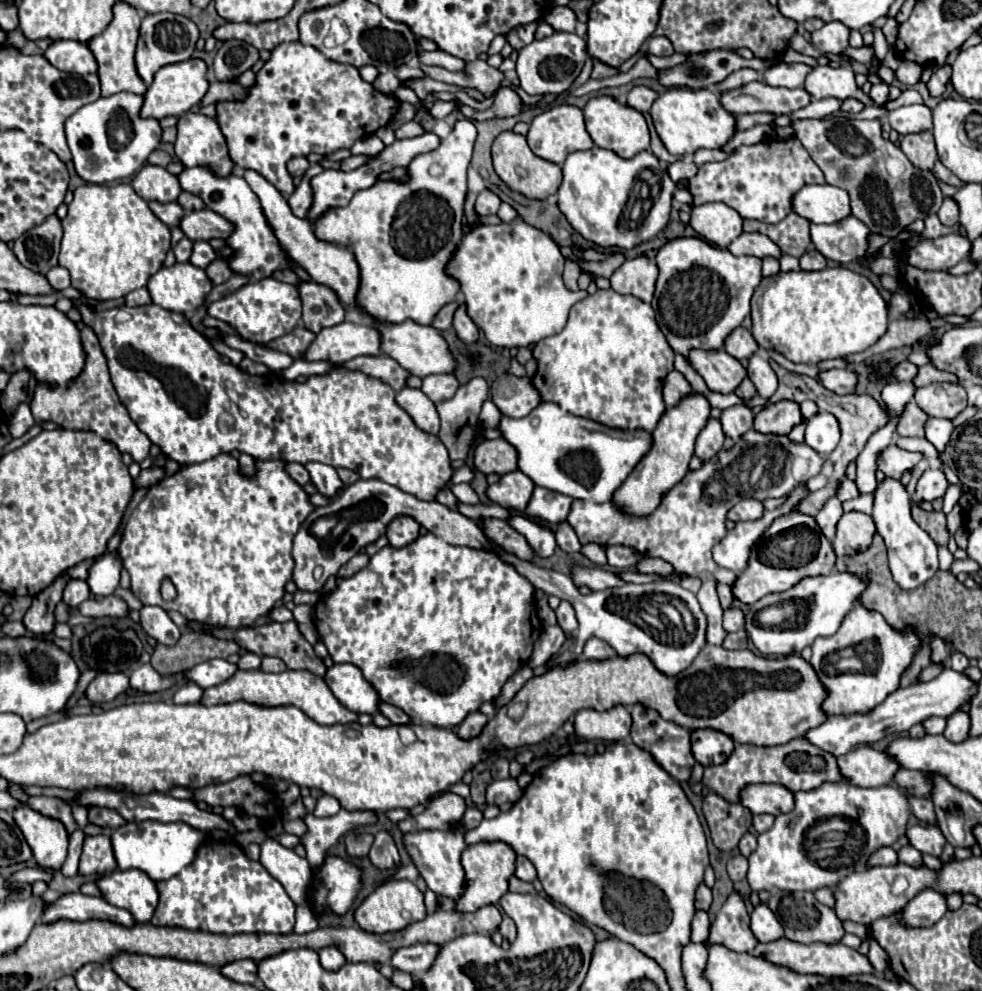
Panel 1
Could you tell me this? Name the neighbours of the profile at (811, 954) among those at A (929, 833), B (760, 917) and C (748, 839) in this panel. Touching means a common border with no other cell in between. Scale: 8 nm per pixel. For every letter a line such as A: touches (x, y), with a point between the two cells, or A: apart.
A: apart
B: touches (772, 941)
C: apart

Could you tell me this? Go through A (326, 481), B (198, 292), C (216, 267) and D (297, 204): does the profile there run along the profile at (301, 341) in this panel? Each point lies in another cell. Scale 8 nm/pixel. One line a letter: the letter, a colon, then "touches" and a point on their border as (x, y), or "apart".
A: apart
B: apart
C: apart
D: apart

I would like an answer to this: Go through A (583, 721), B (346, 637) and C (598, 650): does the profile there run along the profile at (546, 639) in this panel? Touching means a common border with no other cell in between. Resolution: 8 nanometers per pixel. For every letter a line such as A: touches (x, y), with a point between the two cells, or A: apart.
A: apart
B: touches (534, 645)
C: apart

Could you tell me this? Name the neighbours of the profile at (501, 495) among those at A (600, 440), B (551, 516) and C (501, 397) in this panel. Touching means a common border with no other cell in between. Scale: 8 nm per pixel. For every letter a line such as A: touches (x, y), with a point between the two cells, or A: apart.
A: touches (527, 476)
B: touches (530, 499)
C: apart

